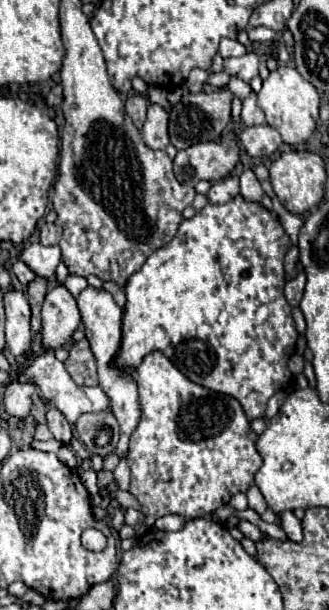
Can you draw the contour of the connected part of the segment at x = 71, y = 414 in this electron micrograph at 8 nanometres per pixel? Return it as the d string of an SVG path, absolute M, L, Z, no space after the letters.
M45 349L45 353L41 357L37 357L33 361L31 367L25 369L25 373L19 377L19 381L31 381L37 385L41 399L51 401L63 415L65 419L73 425L83 413L101 413L101 411L109 411L109 397L105 395L105 391L101 389L101 385L97 387L79 387L71 375L65 371L63 363L53 355L51 349Z

